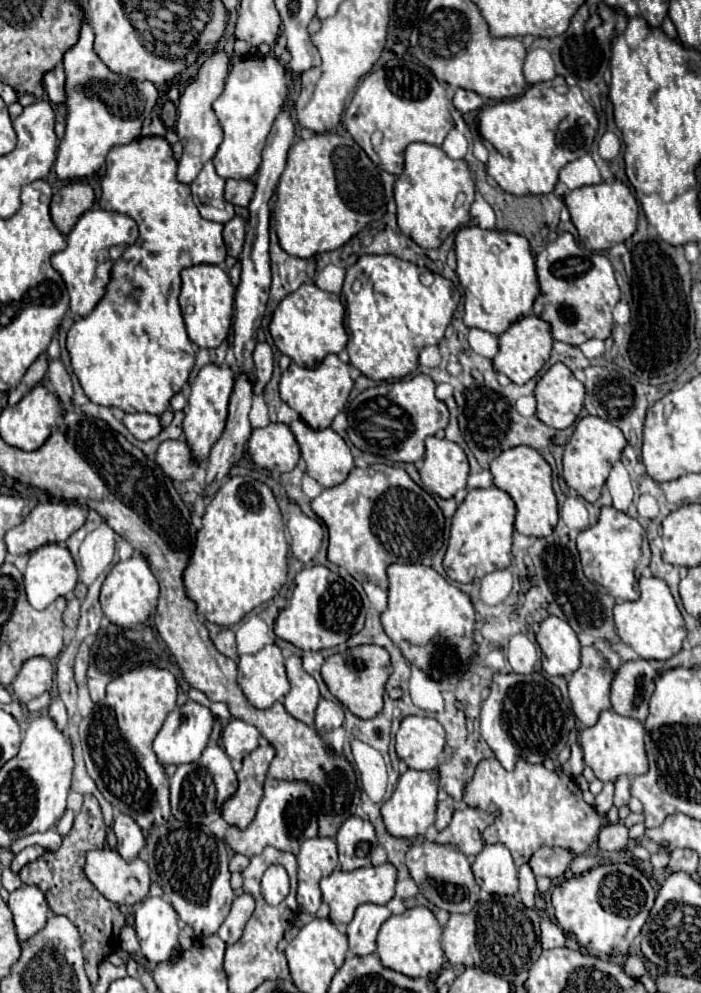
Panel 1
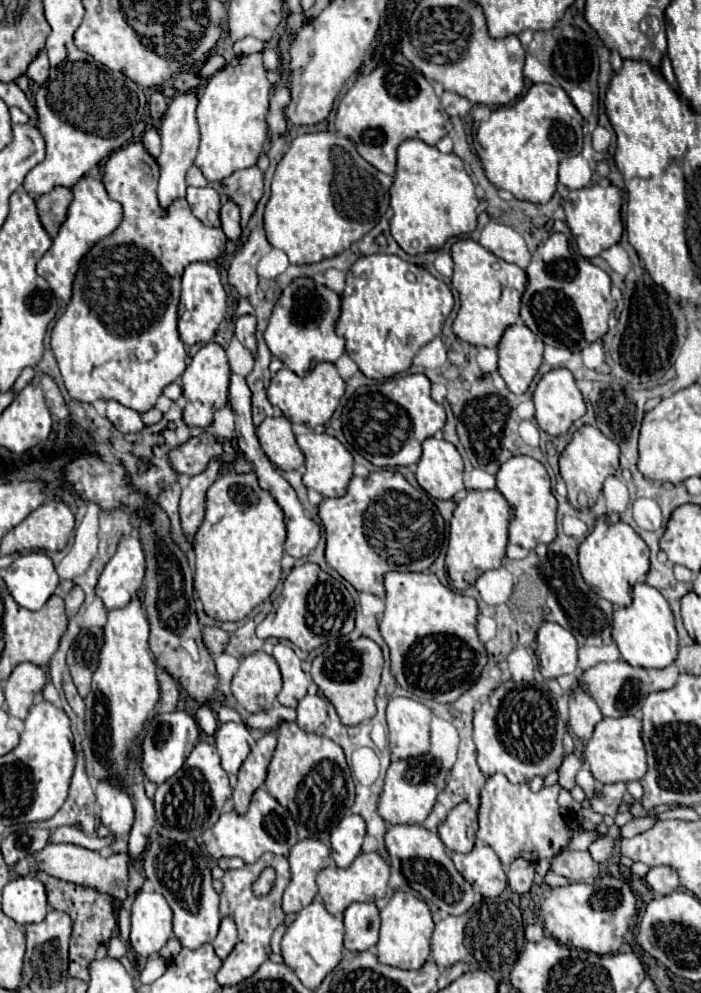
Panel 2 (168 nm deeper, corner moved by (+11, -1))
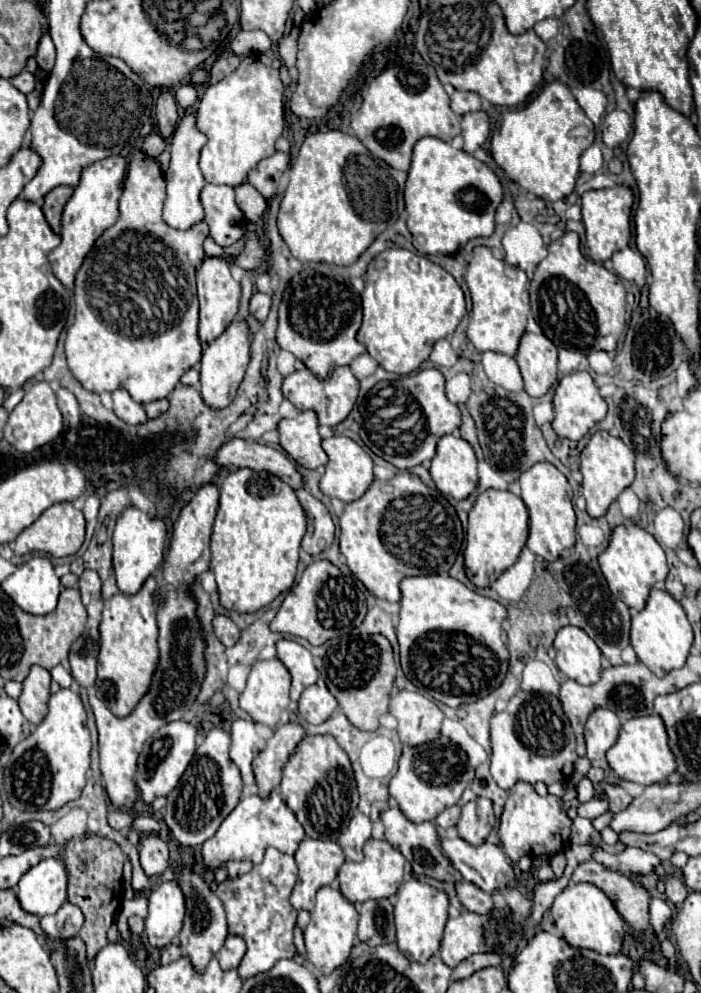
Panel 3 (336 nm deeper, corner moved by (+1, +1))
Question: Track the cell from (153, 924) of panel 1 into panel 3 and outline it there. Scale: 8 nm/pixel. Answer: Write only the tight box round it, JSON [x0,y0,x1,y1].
[145,881,185,949]

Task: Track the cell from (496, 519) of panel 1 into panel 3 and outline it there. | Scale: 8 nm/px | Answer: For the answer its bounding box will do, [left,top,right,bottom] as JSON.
[465,489,529,589]

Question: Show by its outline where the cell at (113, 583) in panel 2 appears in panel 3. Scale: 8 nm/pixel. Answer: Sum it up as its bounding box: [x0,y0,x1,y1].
[113,505,167,595]

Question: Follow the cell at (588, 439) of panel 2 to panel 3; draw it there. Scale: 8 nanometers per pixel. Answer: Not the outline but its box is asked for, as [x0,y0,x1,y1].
[581,431,635,519]

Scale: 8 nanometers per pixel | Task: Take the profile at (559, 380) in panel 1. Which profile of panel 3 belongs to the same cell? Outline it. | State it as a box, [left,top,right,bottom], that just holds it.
[553,371,607,441]

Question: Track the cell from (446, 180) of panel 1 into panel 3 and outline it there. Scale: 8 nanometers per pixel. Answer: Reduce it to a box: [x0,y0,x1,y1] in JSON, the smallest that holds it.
[405,137,503,255]

